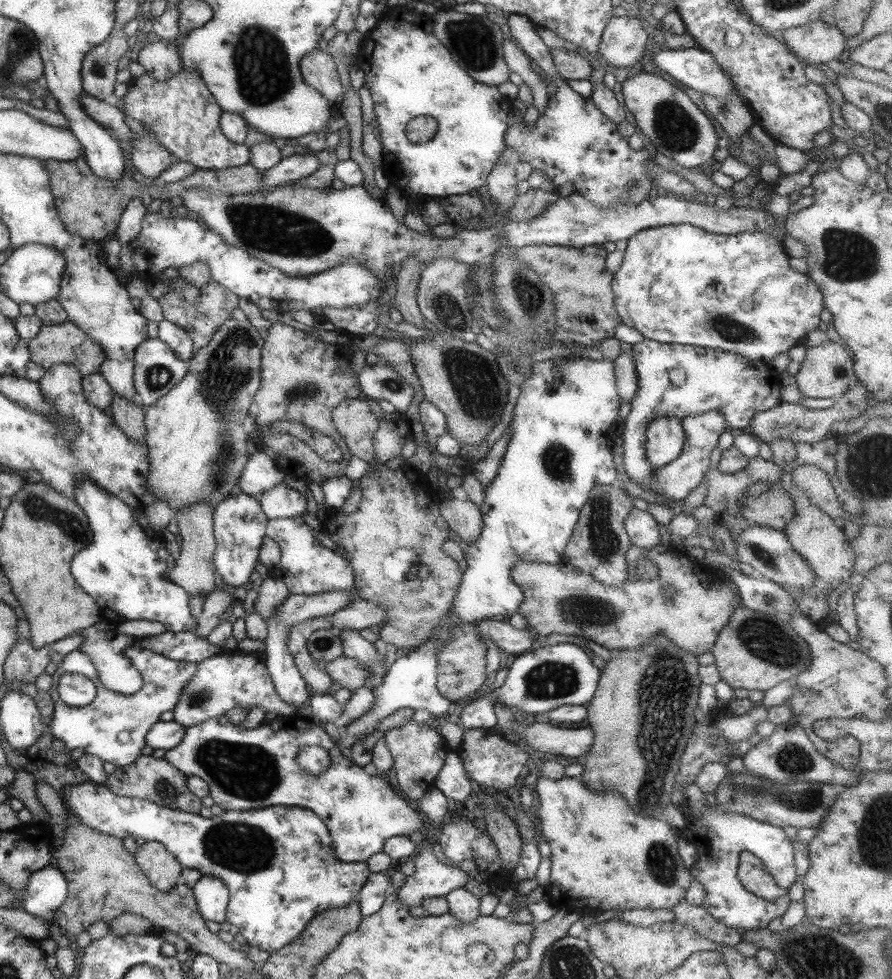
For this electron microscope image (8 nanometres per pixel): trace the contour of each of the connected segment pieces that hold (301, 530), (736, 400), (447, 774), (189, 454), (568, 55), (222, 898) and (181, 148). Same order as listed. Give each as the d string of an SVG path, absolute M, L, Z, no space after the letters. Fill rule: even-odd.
M301 515L295 518L268 519L265 535L280 549L280 562L276 567L279 580L289 594L321 594L326 591L354 592L354 575L349 562L335 552L318 544L312 529L303 523Z
M645 338L641 342L632 344L631 350L631 358L638 378L638 389L629 402L630 411L622 423L623 453L621 457L625 475L639 484L643 490L648 485L650 476L654 471L645 460L644 453L644 432L652 420L660 416L674 416L682 419L694 414L703 414L708 410L716 410L723 415L727 426L746 431L750 418L756 412L769 410L773 405L777 406L777 403L780 402L777 392L771 388L773 382L777 382L775 376L779 376L779 373L775 368L762 361L749 360L738 354L719 349L665 344Z
M453 751L446 754L443 766L434 780L434 786L446 798L460 803L463 803L471 791L475 790L474 783L464 771L461 759Z
M227 320L218 330L213 333L210 341L199 349L194 349L192 357L188 360L188 371L182 378L182 381L177 383L171 390L168 390L161 398L158 398L153 404L143 408L145 436L144 444L146 445L146 459L148 469L146 472L145 486L146 490L158 498L159 501L165 502L169 508L173 510L180 510L184 506L191 506L192 504L208 504L210 508L215 508L221 501L225 501L232 494L238 491L238 480L248 459L248 452L254 449L248 441L247 422L248 422L248 408L253 402L254 394L258 389L260 383L260 354L261 347L264 343L264 332L257 330L251 326L248 321L238 322L237 320Z
M558 42L554 44L553 48L549 48L549 54L553 58L555 73L561 78L572 84L577 80L592 79L594 71L592 71L587 60L563 47L560 48Z
M203 875L190 890L201 918L214 923L225 920L228 888L222 880Z
M181 69L165 82L157 82L146 73L130 80L121 98L123 115L137 120L153 133L155 140L177 160L189 162L198 170L224 170L247 165L250 152L243 145L227 140L219 130L221 109L205 89L201 77L191 69Z

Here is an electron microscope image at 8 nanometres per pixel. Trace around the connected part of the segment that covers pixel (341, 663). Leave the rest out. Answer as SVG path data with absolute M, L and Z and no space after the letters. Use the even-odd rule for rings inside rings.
M343 656L335 658L331 663L319 663L319 666L324 668L335 687L346 688L351 692L363 687L371 675L361 662Z

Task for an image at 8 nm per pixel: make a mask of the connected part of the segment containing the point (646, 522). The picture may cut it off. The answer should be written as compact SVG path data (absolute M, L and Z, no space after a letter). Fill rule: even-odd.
M631 507L623 519L623 529L627 533L630 545L641 550L649 550L659 545L659 525L647 511Z

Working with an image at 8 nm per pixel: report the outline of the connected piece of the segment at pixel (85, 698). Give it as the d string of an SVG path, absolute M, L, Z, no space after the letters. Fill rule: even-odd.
M65 673L58 680L58 695L67 706L87 706L96 695L96 686L88 678L75 673Z

